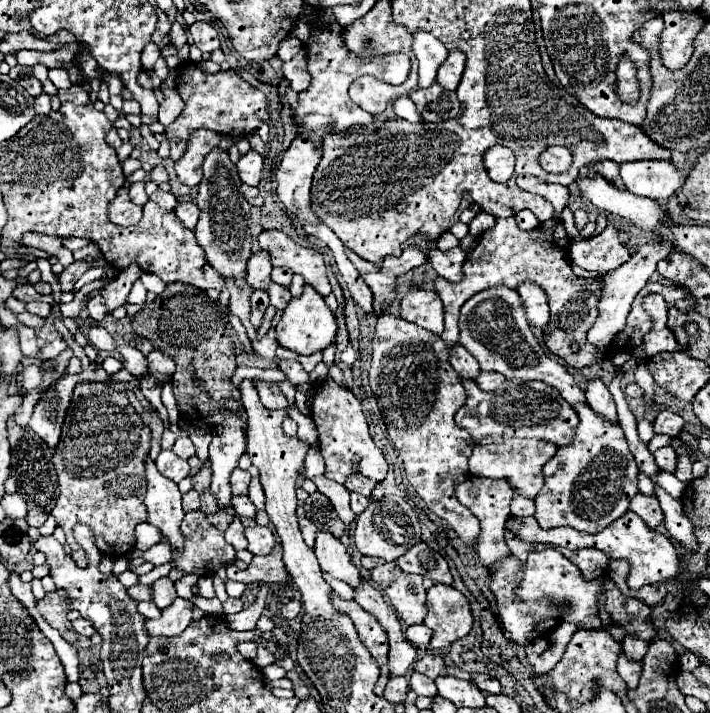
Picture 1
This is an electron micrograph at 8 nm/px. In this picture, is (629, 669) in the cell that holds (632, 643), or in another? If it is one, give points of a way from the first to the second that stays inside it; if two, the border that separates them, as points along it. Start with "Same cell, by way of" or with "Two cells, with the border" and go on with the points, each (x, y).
Two cells, with the border (622, 649), (624, 650), (624, 653), (626, 655), (629, 655), (632, 659), (635, 659), (636, 661), (643, 660)

